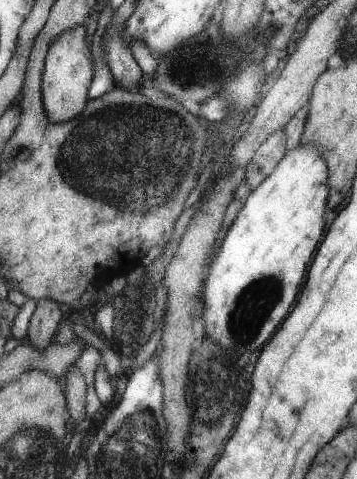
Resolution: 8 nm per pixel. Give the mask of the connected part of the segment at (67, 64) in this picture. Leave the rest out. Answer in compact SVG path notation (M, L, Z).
M83 23L65 30L47 49L42 76L42 99L47 118L55 124L70 121L86 109L87 90L93 78L93 58L85 25Z

